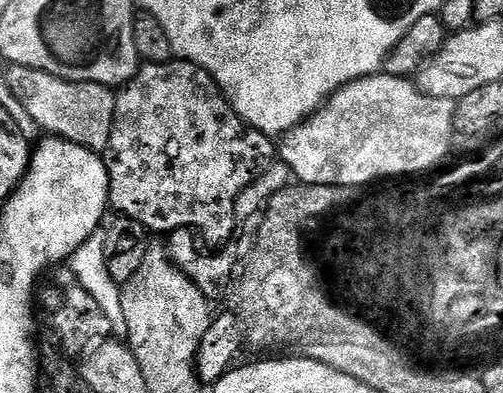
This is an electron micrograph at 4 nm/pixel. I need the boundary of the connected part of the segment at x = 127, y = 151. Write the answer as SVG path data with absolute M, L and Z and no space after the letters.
M173 60L171 62L149 62L141 65L140 71L134 75L125 86L119 87L114 104L114 128L110 128L110 144L102 151L104 167L108 173L108 204L117 215L138 220L153 235L165 234L171 236L178 229L187 232L201 230L204 238L212 246L220 246L232 238L232 233L238 230L235 220L235 202L242 191L249 186L262 172L272 167L278 158L278 146L269 135L260 130L254 130L236 115L236 110L224 99L224 93L220 86L210 77L201 66L195 66L192 62Z

